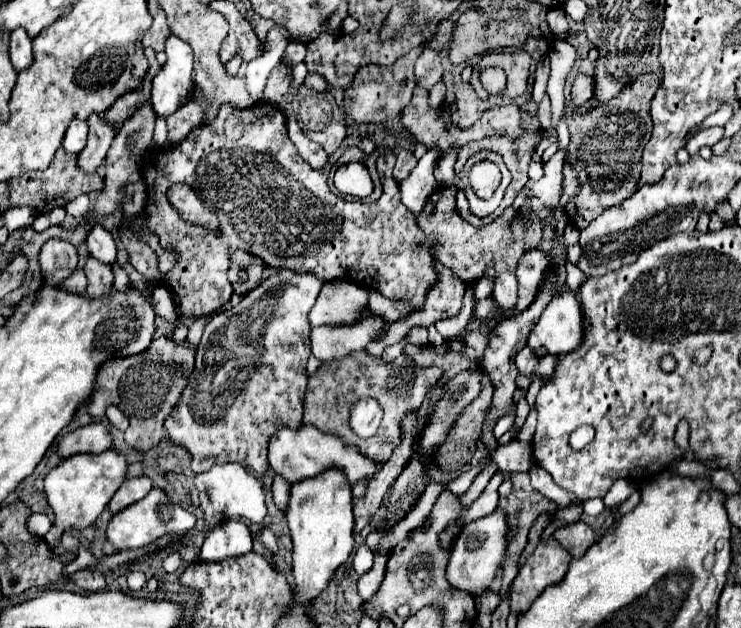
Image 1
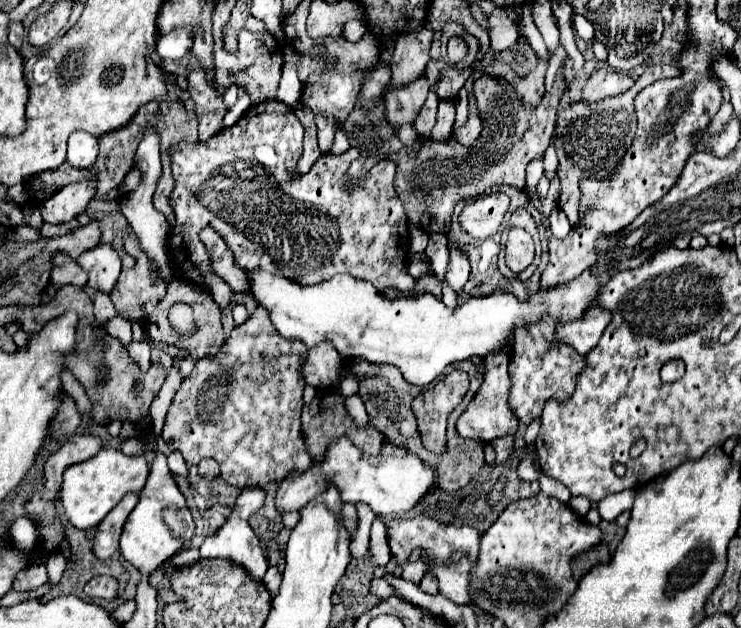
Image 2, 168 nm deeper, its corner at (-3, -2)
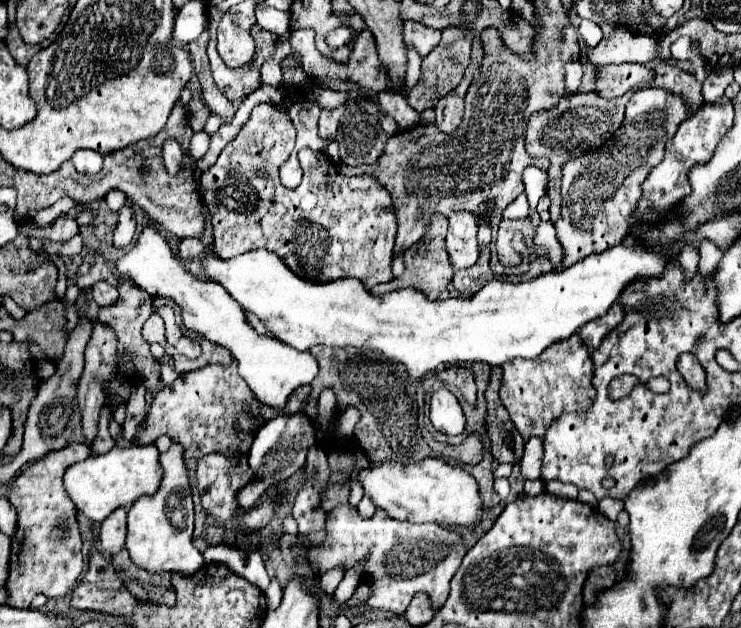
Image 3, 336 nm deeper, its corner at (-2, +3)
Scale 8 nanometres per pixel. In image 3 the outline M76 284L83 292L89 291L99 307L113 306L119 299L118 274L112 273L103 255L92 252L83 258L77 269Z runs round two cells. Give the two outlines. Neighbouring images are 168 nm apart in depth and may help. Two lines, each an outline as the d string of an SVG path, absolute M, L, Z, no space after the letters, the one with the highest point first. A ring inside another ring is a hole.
M92 252L92 255L83 258L82 263L77 269L76 284L83 292L90 290L94 283L106 281L110 285L117 287L118 274L112 273L103 255Z
M103 280L99 283L94 283L94 286L88 291L100 308L104 306L113 306L116 299L119 299L117 287L114 287Z

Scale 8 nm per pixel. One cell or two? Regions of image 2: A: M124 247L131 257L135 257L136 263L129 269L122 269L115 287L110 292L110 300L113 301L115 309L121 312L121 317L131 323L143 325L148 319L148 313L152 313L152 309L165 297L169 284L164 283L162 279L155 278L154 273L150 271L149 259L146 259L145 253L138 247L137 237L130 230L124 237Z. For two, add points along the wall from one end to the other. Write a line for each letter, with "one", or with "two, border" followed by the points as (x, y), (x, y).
A: one

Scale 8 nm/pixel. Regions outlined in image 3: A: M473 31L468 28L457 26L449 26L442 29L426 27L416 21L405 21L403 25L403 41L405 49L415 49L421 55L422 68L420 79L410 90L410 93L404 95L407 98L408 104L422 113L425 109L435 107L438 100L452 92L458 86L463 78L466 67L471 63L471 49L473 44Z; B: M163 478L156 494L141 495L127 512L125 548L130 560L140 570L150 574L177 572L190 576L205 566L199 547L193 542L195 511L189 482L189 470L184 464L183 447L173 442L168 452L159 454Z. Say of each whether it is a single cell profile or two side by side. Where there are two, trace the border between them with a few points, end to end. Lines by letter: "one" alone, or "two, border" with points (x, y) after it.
A: two, border (441, 32), (439, 40), (424, 57)
B: one

